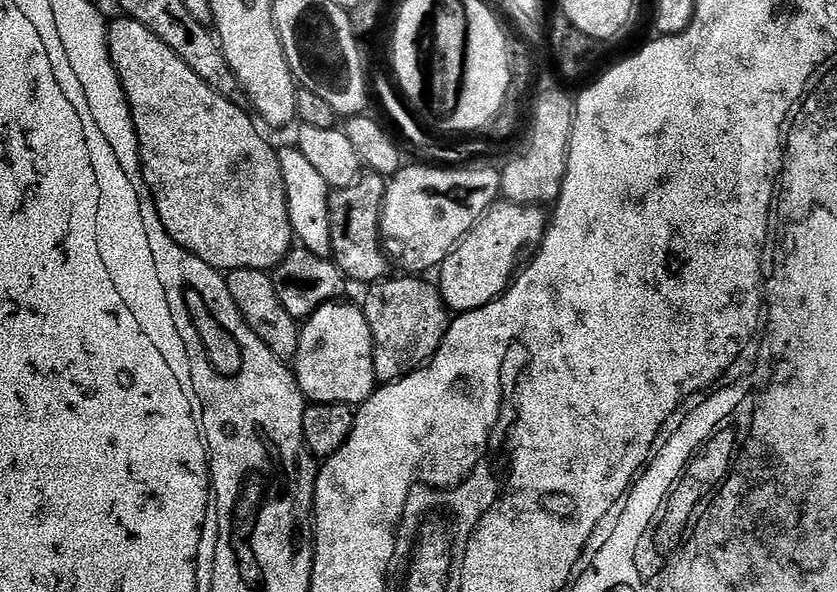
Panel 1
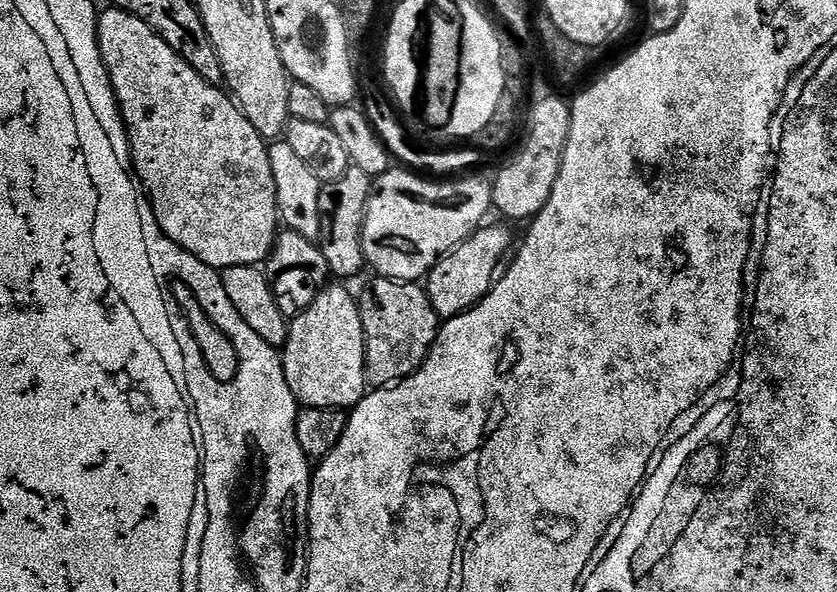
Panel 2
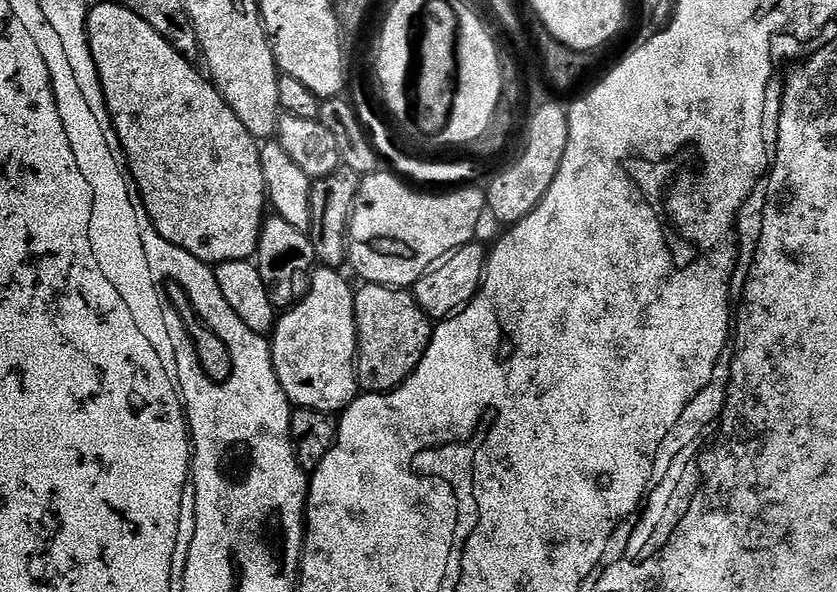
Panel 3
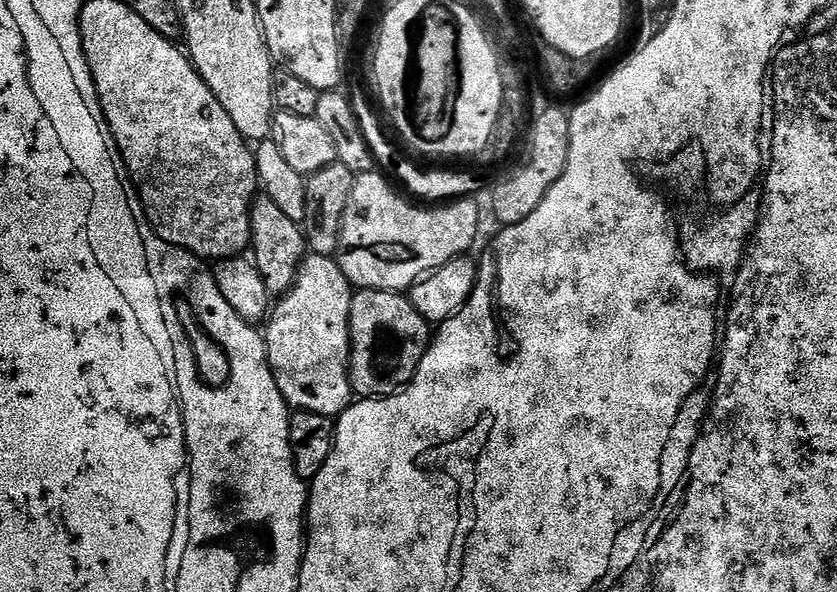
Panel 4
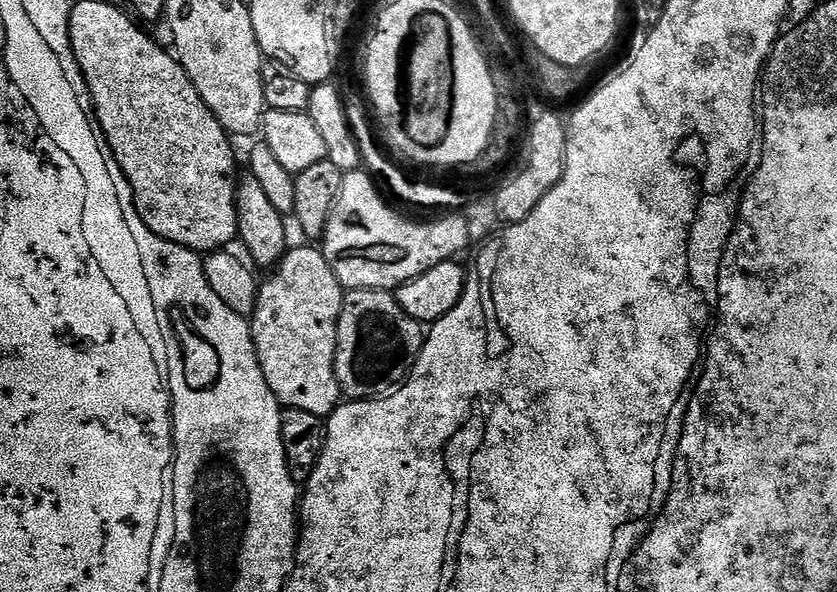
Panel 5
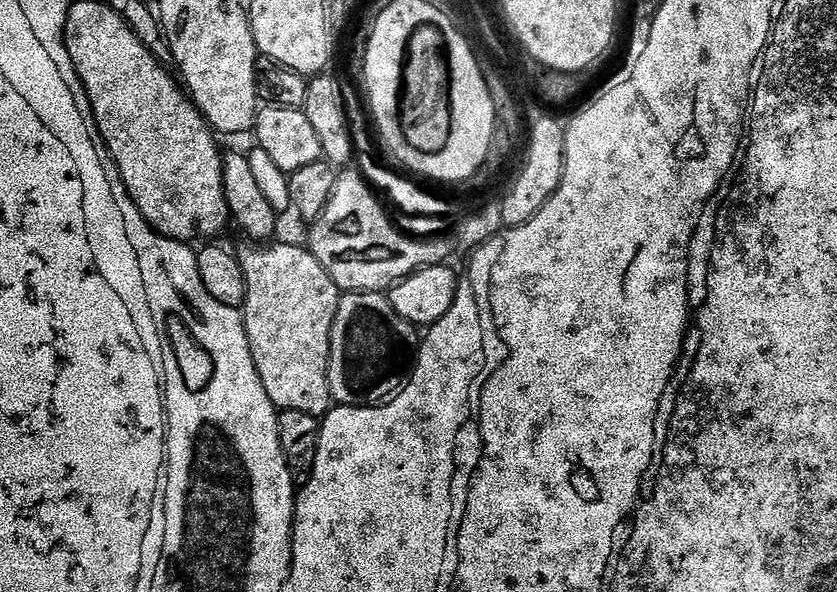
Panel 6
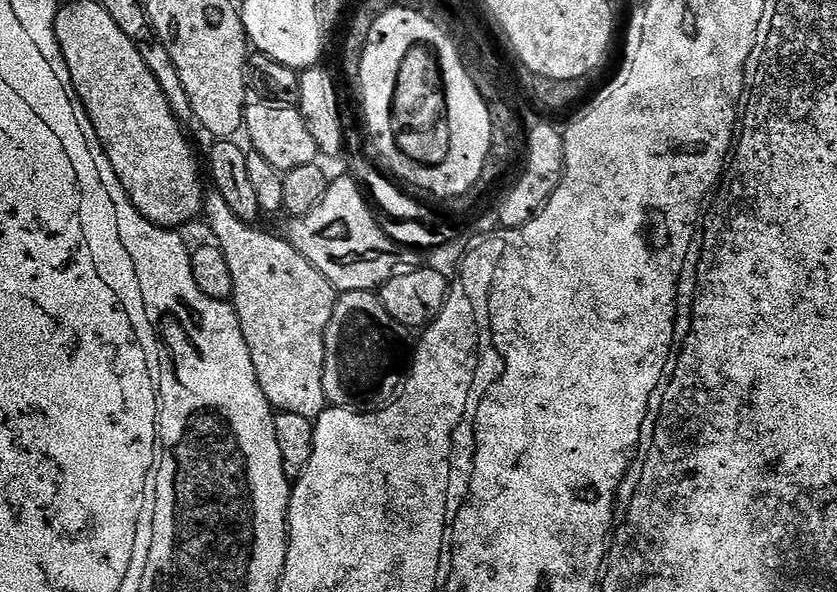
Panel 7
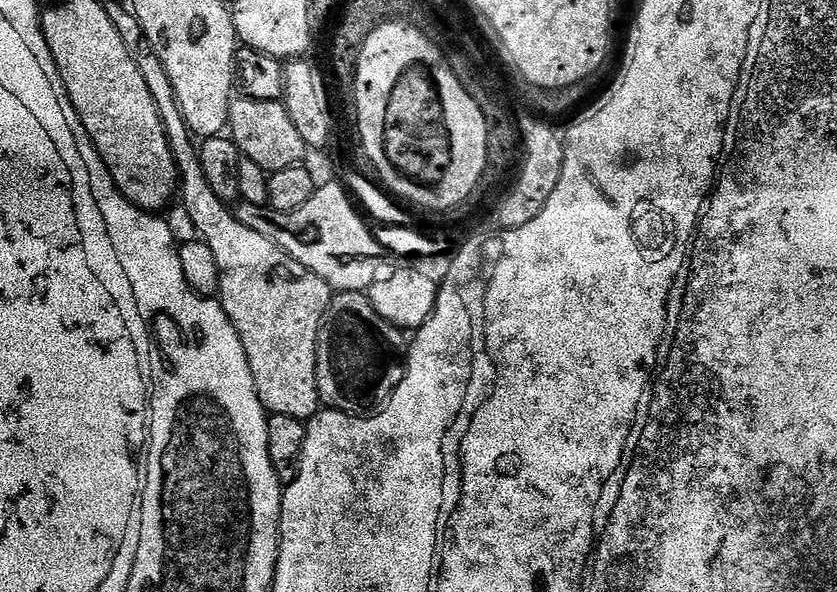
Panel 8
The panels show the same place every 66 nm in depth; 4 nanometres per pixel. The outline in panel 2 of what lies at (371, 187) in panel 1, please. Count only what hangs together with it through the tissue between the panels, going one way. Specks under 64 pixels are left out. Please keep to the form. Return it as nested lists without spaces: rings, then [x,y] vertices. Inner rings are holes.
[[[351,166],[346,169],[337,181],[330,181],[323,185],[319,209],[321,211],[321,232],[318,246],[328,263],[328,271],[333,277],[356,276],[360,268],[365,267],[364,251],[360,235],[364,225],[364,211],[368,205],[370,178],[366,170],[358,170]]]

